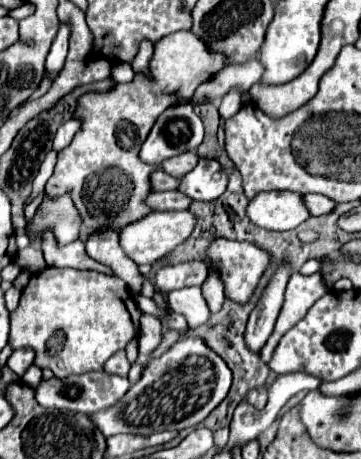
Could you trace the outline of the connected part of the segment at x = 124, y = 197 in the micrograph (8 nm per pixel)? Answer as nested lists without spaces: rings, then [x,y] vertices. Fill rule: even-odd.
[[[179,30],[153,44],[153,58],[149,60],[147,74],[135,72],[135,78],[127,84],[115,84],[105,92],[85,92],[79,96],[73,118],[81,122],[81,128],[73,142],[57,154],[55,172],[45,186],[45,194],[59,196],[65,190],[71,190],[87,230],[103,226],[119,230],[123,224],[139,220],[139,216],[149,212],[143,200],[147,192],[151,192],[147,176],[155,170],[155,166],[139,160],[139,144],[143,144],[157,116],[165,108],[189,100],[195,88],[215,76],[221,68],[223,60],[207,52],[197,36],[189,30]],[[107,170],[119,170],[121,176],[105,176]]]

